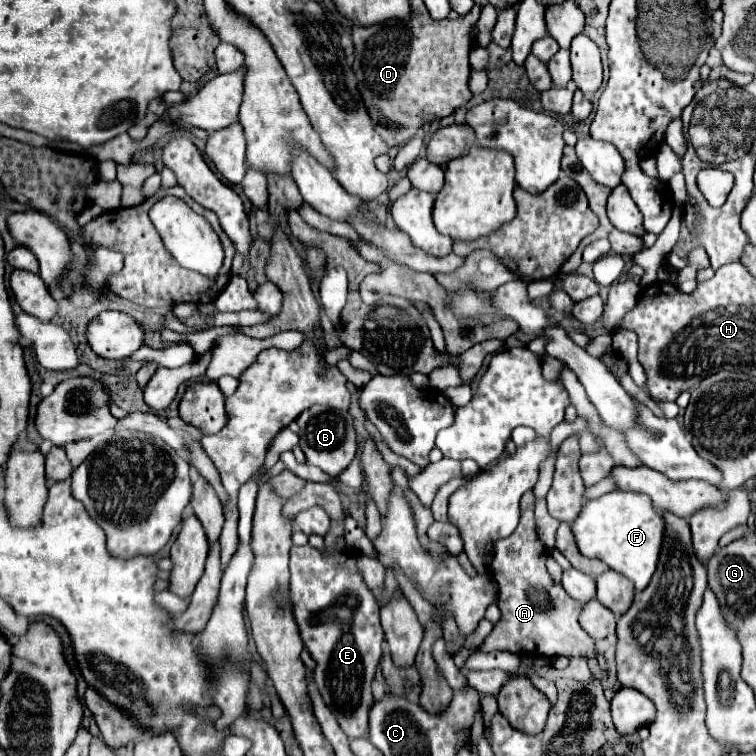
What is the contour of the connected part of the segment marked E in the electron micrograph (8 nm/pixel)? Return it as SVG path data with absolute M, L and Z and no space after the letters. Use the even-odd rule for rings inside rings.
M332 522L332 530L324 538L328 546L326 552L316 550L310 544L292 546L290 596L304 646L318 662L314 670L316 686L344 734L348 738L360 738L368 730L368 710L374 704L370 684L382 656L384 632L376 598L360 578L356 556L336 548L336 538L342 534L344 528L338 522Z

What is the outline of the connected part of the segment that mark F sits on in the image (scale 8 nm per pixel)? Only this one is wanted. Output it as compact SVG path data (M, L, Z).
M610 492L596 500L588 500L580 516L572 524L576 544L586 558L598 558L612 570L634 582L636 590L644 590L656 570L660 544L664 536L664 518L654 512L648 496L638 492Z

